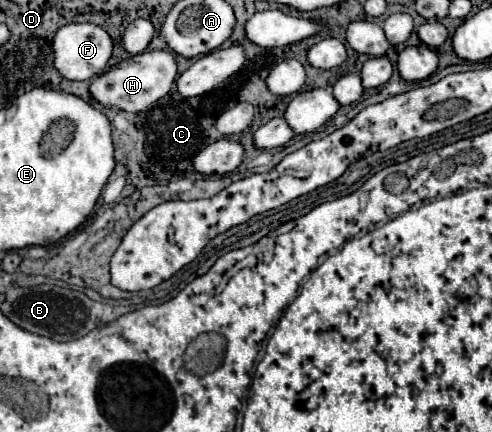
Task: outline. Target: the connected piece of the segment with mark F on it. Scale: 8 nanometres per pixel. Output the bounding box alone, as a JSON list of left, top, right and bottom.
[52,24,112,80]

